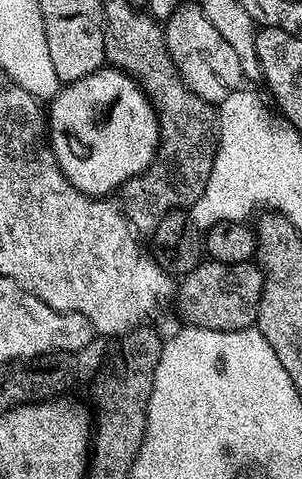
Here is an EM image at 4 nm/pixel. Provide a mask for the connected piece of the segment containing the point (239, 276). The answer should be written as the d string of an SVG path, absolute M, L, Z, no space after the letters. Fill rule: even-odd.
M206 260L181 279L176 303L191 326L203 326L205 330L248 330L257 323L265 283L261 269L253 261L224 264Z

